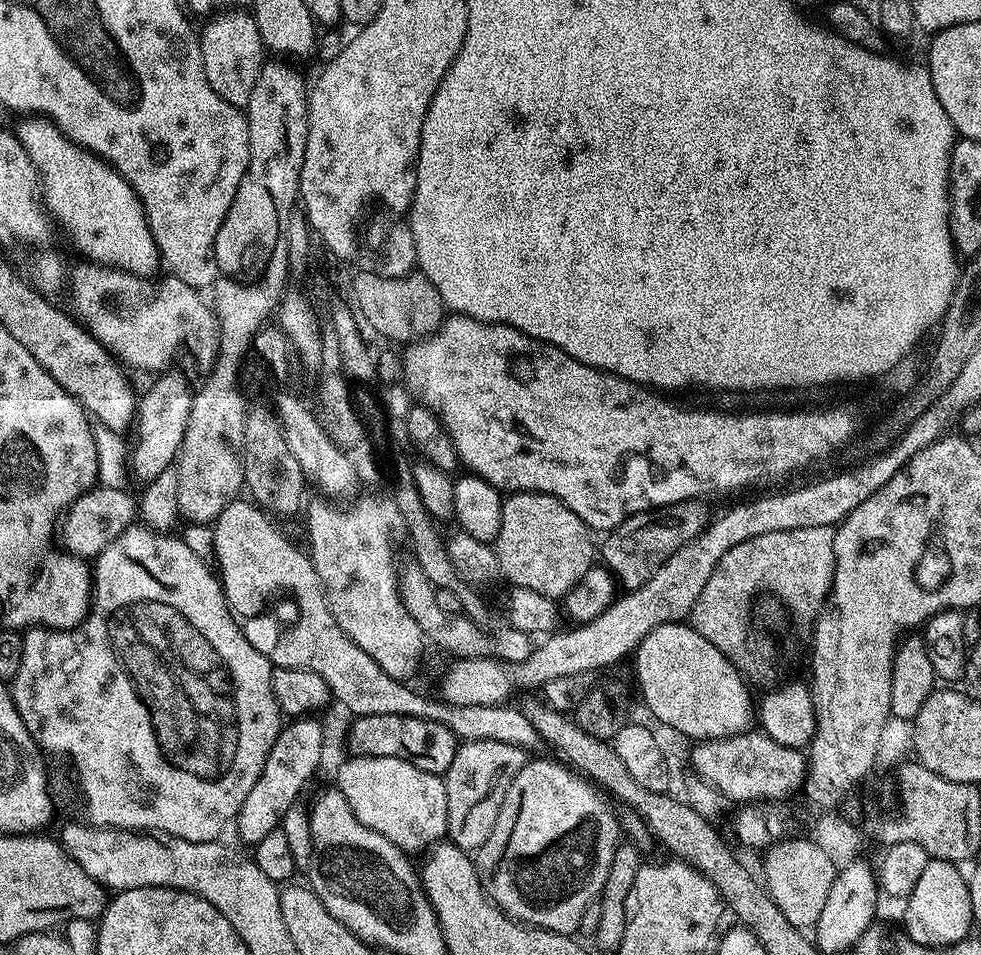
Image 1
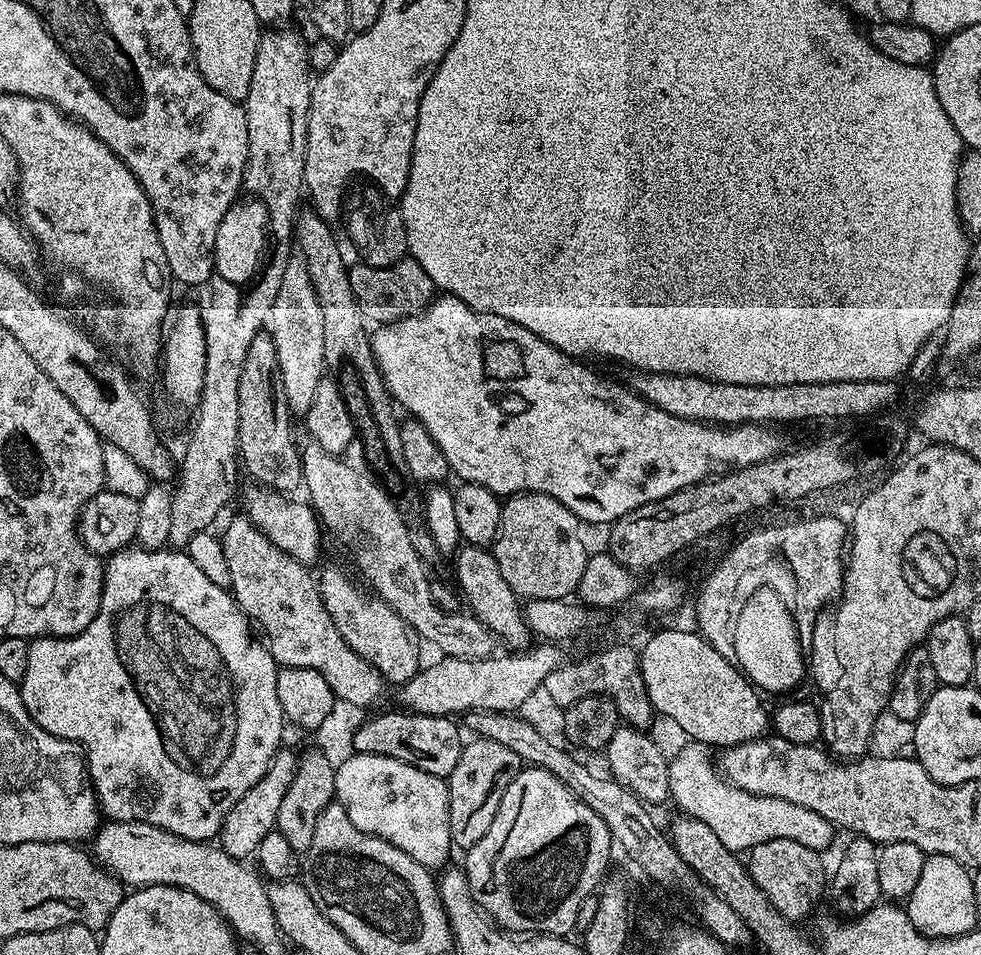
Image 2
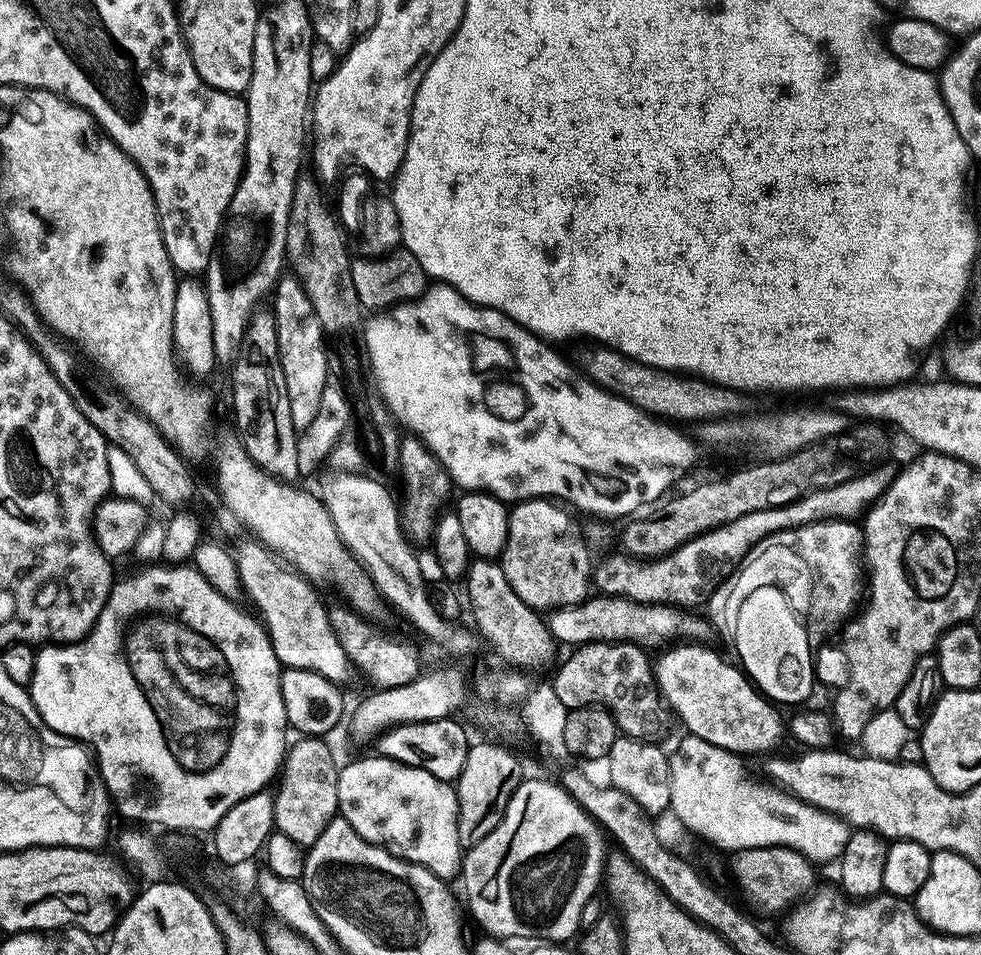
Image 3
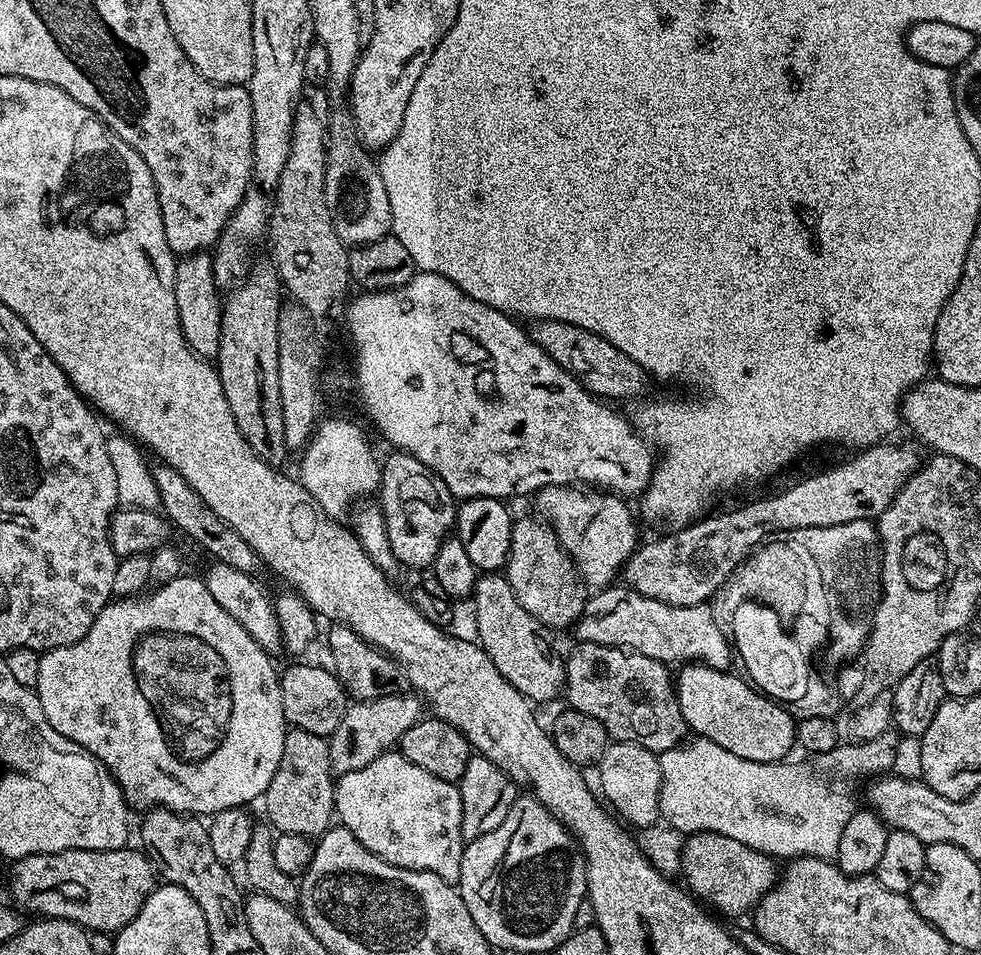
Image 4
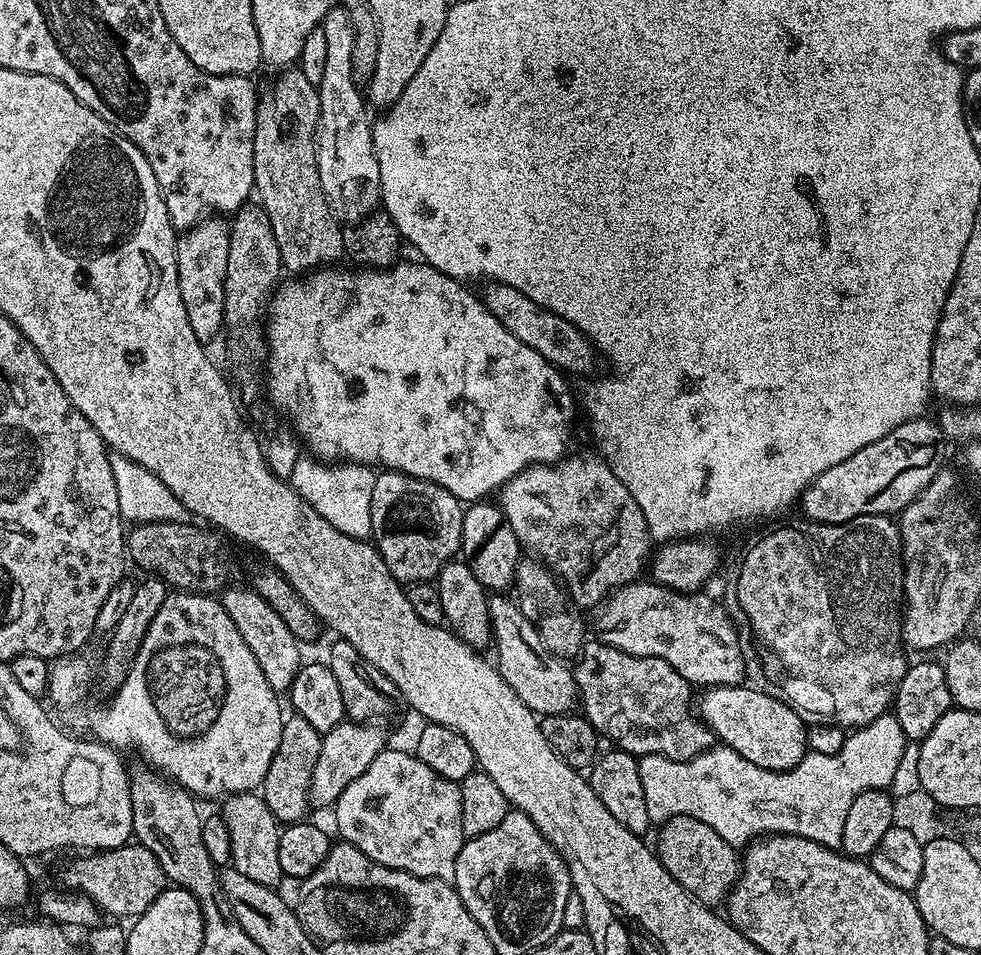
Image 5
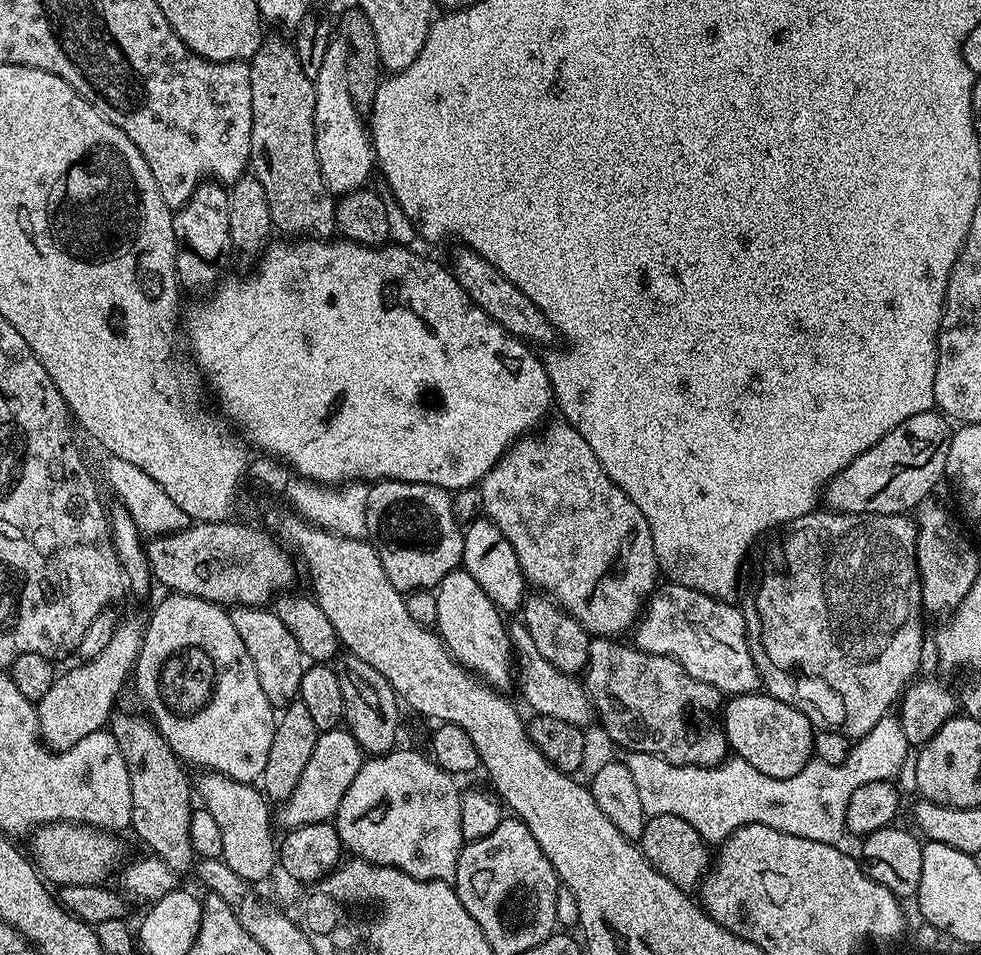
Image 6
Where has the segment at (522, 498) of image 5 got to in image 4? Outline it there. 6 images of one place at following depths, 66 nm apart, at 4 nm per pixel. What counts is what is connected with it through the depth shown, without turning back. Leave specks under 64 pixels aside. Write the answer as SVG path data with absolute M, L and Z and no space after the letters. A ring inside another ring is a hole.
M551 484L549 488L542 488L535 493L536 500L535 515L545 521L552 532L558 538L558 542L566 550L566 554L576 564L576 570L585 585L600 590L611 585L612 580L621 575L625 562L632 556L638 547L636 540L636 520L632 512L627 508L621 497L611 495L603 490L585 490L580 486L569 486L567 484Z

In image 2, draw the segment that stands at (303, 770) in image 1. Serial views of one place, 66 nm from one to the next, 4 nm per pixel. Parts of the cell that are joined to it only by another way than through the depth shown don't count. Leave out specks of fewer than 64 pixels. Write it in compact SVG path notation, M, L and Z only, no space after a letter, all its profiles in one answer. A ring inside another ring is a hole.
M287 746L281 747L273 756L272 767L268 769L268 773L254 786L250 786L250 790L246 790L246 794L242 794L238 802L234 802L234 806L220 823L218 833L219 847L223 848L226 854L230 854L235 860L243 861L248 858L244 856L251 857L255 854L262 838L266 838L266 834L274 831L277 827L276 819L282 798L286 795L286 790L291 787L295 776L297 761L296 752L292 753Z

